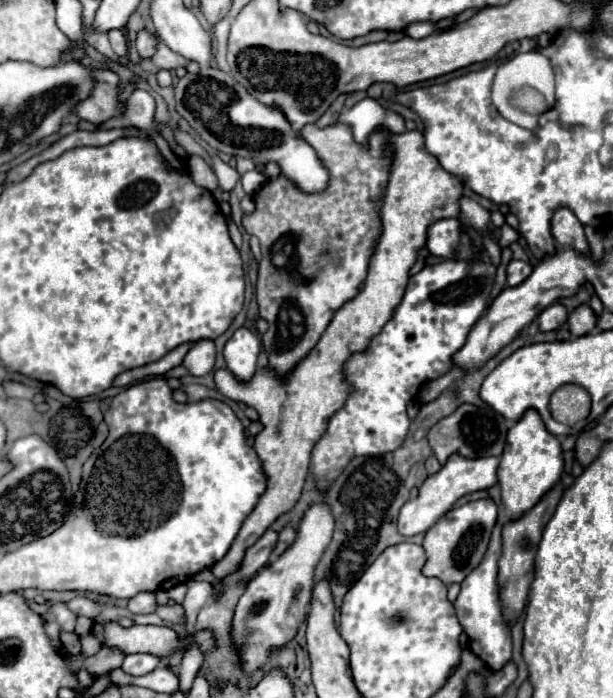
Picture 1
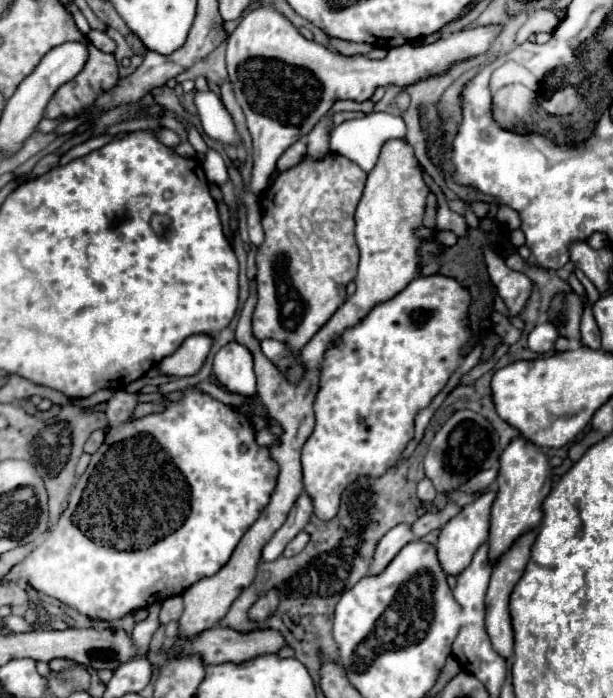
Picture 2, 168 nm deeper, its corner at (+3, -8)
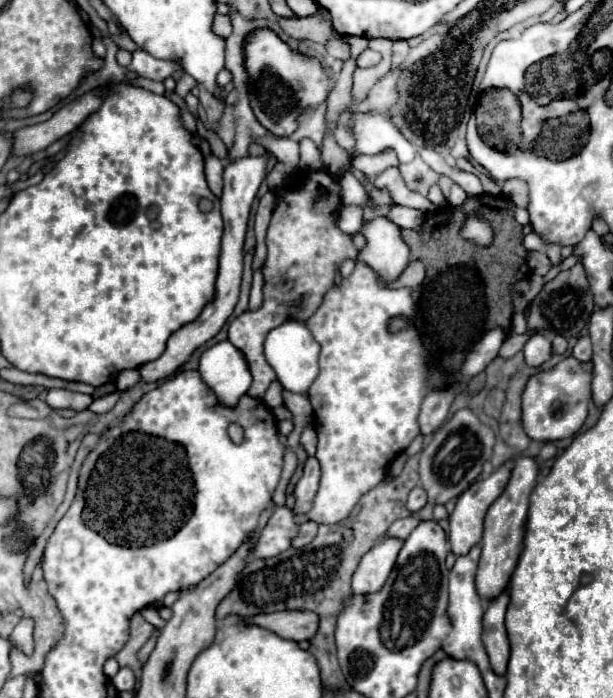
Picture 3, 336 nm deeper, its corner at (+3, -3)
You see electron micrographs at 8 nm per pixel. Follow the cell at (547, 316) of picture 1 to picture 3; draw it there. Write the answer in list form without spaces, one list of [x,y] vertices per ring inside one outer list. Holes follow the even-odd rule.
[[[534,333],[524,345],[524,357],[530,367],[540,367],[552,355],[552,343],[544,333]]]

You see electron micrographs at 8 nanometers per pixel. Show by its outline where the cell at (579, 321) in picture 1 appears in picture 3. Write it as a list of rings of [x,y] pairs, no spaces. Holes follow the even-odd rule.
[[[576,263],[572,269],[560,271],[554,281],[542,287],[542,291],[536,295],[536,299],[530,305],[528,325],[534,327],[536,331],[554,331],[564,337],[578,337],[578,333],[588,325],[592,311],[594,311],[592,291],[584,275],[582,263]]]

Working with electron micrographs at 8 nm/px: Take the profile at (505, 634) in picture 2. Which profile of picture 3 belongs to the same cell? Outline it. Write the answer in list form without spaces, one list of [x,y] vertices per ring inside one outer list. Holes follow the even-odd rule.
[[[502,591],[498,597],[490,599],[486,605],[484,613],[484,633],[482,633],[482,643],[488,651],[492,669],[498,675],[506,673],[508,667],[508,655],[510,655],[510,645],[508,645],[508,635],[504,627],[504,615],[508,607],[508,591]]]

